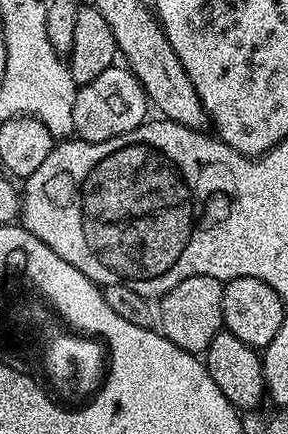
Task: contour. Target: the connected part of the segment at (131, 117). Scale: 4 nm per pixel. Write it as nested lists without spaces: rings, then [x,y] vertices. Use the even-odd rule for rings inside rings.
[[[126,66],[102,70],[94,82],[79,85],[74,102],[73,133],[86,142],[106,142],[118,134],[133,132],[147,121],[150,101],[136,75]]]

